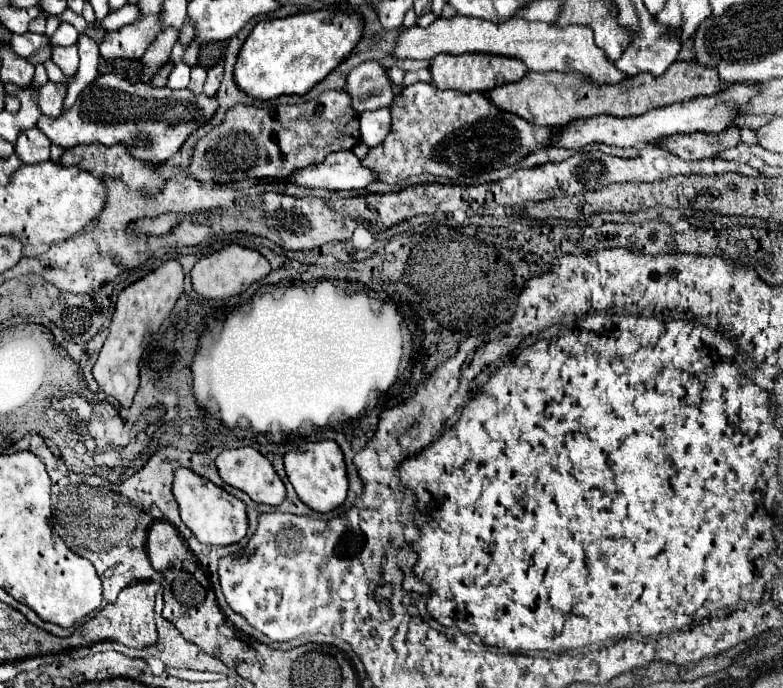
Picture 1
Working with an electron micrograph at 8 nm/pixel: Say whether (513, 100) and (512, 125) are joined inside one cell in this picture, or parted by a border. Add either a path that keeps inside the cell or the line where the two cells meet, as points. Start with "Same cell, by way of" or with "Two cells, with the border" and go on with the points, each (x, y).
Two cells, with the border (487, 93), (488, 98), (501, 111), (505, 110), (506, 112), (521, 116), (532, 124), (553, 127), (555, 129)

